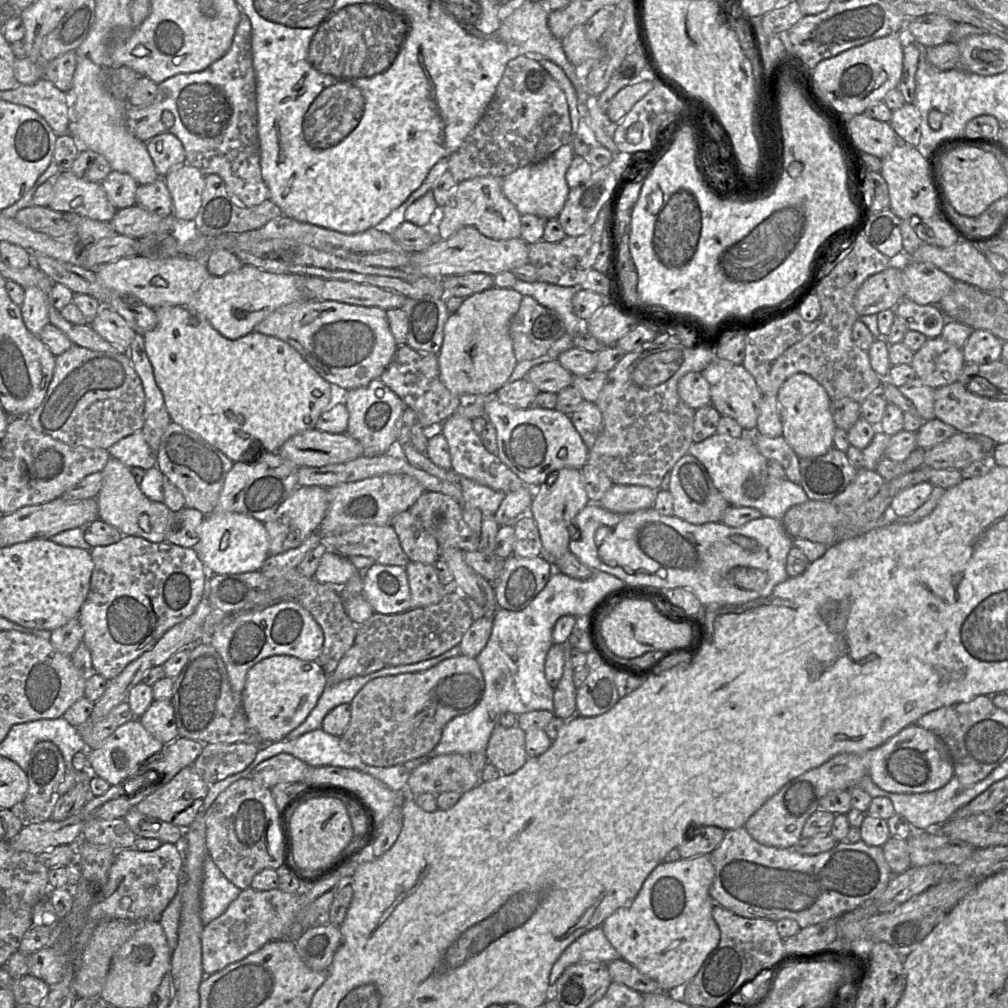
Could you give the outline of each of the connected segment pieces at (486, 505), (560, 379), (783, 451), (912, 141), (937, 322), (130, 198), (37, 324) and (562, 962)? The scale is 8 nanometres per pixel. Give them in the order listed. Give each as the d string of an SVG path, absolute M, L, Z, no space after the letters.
M459 477L462 505L478 508L484 516L494 516L506 493L491 489L466 477Z
M550 361L532 367L523 379L531 382L539 392L557 394L572 385L573 377L558 361Z
M747 433L754 435L754 442L759 452L766 458L778 461L784 468L786 478L795 484L800 484L801 475L799 468L799 456L781 436L770 437L758 433Z
M905 103L900 109L892 111L889 124L896 133L900 142L917 147L921 137L921 116L913 104Z
M902 299L894 308L895 315L904 320L908 330L921 332L928 339L941 336L946 316L937 304L919 305Z
M112 170L101 185L117 210L136 204L136 191L139 185L130 175Z
M28 287L24 289L24 301L20 309L26 328L38 336L42 328L49 323L48 297L39 288Z
M596 927L571 943L554 963L549 984L554 986L559 976L570 965L579 962L609 963L620 955L605 936L602 927Z

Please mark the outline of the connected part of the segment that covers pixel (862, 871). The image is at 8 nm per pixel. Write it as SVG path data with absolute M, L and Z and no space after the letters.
M745 829L725 831L720 845L710 854L715 878L710 888L714 902L738 916L748 919L793 919L801 929L853 911L872 901L887 888L893 874L882 847L869 846L862 840L856 843L838 842L831 850L817 855L801 855L790 849L765 846Z

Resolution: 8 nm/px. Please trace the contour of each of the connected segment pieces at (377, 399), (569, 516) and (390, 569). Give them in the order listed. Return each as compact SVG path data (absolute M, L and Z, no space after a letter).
M379 378L372 380L365 387L347 390L342 395L338 391L338 398L345 404L349 413L346 433L361 443L364 449L363 456L391 453L406 407L404 402Z
M563 468L557 470L558 476L552 485L546 482L534 489L529 514L534 518L543 545L543 553L552 565L569 550L571 540L567 526L576 524L577 514L590 502L586 493L581 469Z
M373 564L363 573L362 595L375 613L398 614L410 609L410 588L404 567Z

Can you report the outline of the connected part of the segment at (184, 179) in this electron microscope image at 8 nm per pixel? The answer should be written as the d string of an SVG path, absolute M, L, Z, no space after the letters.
M184 163L172 169L164 179L172 198L172 215L177 222L193 221L202 204L205 175Z

